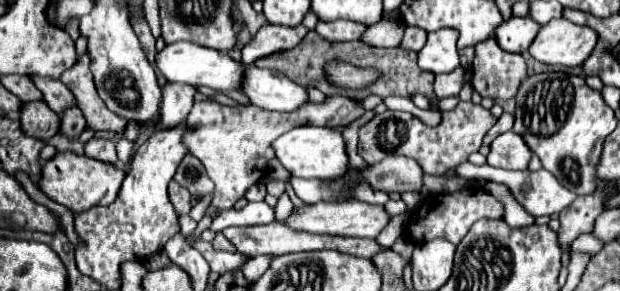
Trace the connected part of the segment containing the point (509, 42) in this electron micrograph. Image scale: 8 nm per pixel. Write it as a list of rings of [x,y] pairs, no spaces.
[[[512,17],[498,25],[494,37],[504,51],[524,53],[538,35],[538,31],[540,23],[536,23],[532,17]]]

